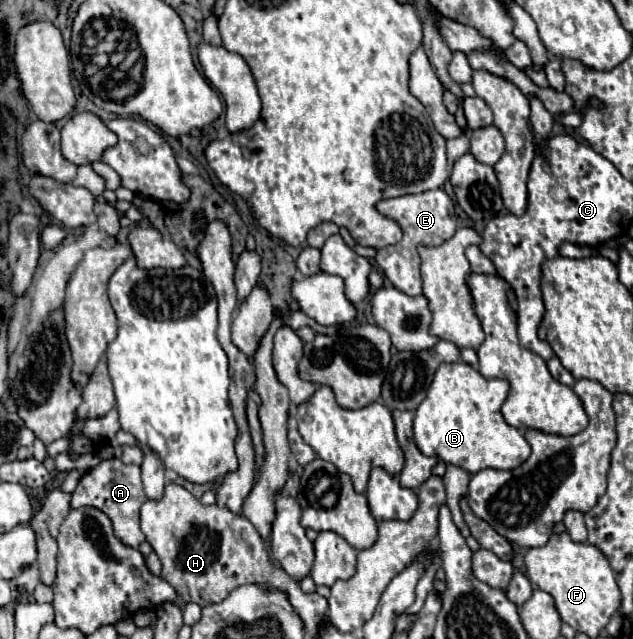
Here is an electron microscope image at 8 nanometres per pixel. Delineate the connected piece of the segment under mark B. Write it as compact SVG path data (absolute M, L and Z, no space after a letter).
M464 361L442 363L434 375L426 399L418 405L414 417L414 441L424 455L442 459L468 473L482 469L510 471L530 457L530 445L524 435L508 425L500 413L510 383L506 379L486 379Z

